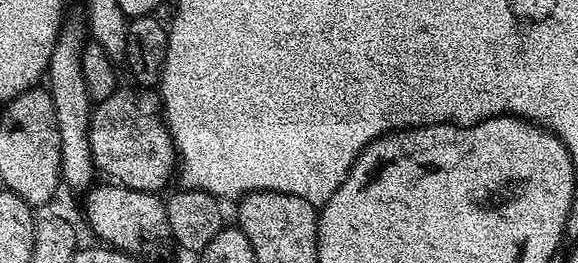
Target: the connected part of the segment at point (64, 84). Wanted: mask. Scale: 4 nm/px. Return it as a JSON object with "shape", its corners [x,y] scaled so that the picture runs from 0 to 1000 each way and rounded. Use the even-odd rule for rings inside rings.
{"shape":[[[125,72],[106,99],[87,202],[80,274],[80,342],[90,361],[93,430],[100,445],[104,510],[104,673],[112,715],[126,711],[140,734],[161,707],[170,654],[166,616],[156,582],[156,460],[159,456],[161,384],[149,354],[149,308],[142,297],[142,202],[149,160],[149,103],[144,84]]]}

